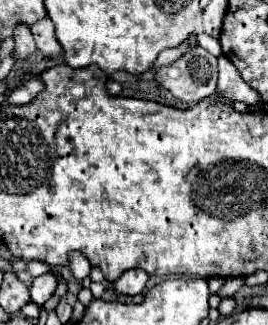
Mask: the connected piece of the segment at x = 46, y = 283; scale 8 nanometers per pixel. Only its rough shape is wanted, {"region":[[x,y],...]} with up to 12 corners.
{"region":[[52,271],[36,277],[32,301],[44,305],[58,287]]}

